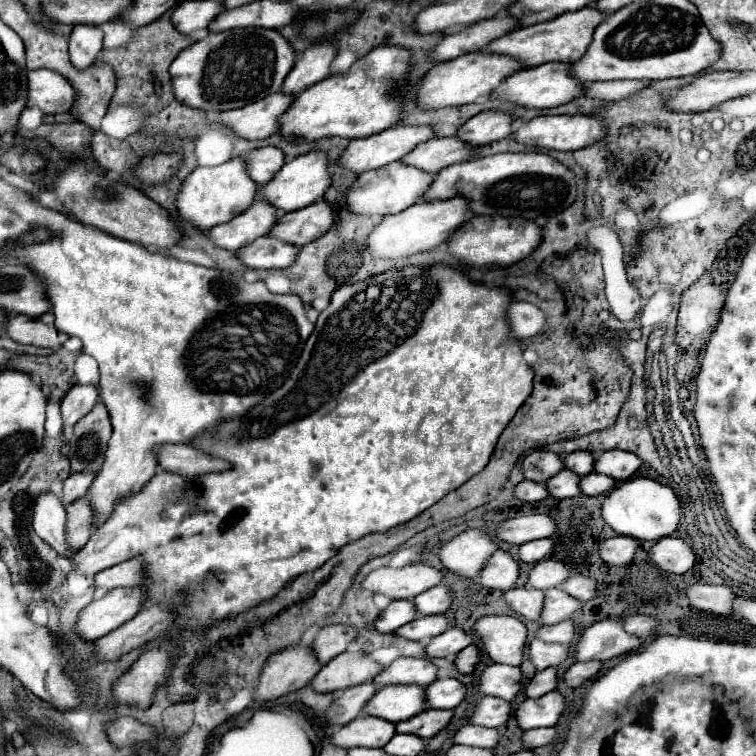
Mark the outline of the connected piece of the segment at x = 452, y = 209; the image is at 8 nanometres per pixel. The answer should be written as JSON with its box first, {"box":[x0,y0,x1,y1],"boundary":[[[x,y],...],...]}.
{"box":[370,197,470,259],"boundary":[[[452,197],[446,201],[422,201],[416,203],[402,213],[386,215],[378,227],[370,233],[370,251],[376,257],[384,259],[396,259],[396,257],[410,257],[420,251],[430,251],[450,239],[450,235],[470,219],[470,203],[464,197]]]}

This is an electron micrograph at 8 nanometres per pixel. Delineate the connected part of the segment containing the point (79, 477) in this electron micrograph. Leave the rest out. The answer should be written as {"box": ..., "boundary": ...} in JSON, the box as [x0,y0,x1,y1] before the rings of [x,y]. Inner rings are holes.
{"box":[64,471,96,503],"boundary":[[[86,471],[86,473],[72,473],[66,481],[64,481],[64,501],[72,503],[74,499],[86,497],[92,481],[94,481],[96,473]]]}

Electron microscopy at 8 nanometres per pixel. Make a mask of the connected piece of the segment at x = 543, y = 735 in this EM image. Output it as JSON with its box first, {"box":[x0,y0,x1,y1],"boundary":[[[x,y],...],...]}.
{"box":[522,727,558,749],"boundary":[[[548,727],[548,729],[530,729],[524,733],[522,741],[528,749],[536,749],[536,747],[542,747],[542,745],[548,745],[556,739],[558,731],[554,727]]]}

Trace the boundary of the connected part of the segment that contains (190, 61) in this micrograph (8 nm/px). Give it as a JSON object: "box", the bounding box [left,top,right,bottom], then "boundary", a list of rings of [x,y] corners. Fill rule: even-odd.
{"box":[170,27,296,111],"boundary":[[[242,27],[242,29],[228,29],[228,31],[210,31],[208,37],[192,43],[184,51],[178,53],[170,67],[172,75],[172,87],[174,97],[178,97],[182,103],[202,109],[202,111],[228,111],[242,105],[248,105],[250,101],[258,101],[262,97],[268,97],[272,93],[278,93],[282,89],[284,77],[294,67],[296,53],[292,45],[274,29],[264,27]]]}

